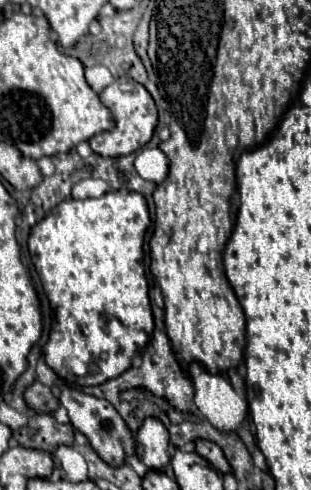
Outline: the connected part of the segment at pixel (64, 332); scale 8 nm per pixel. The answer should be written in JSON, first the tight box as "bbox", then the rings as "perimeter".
{"bbox":[29,187,154,384],"perimeter":[[[122,187],[119,190],[107,192],[105,196],[101,198],[85,198],[85,200],[65,200],[61,202],[49,216],[45,216],[33,230],[31,230],[31,236],[29,236],[29,254],[31,254],[31,260],[35,264],[35,270],[41,278],[41,284],[43,284],[43,290],[47,292],[47,297],[50,302],[51,309],[53,310],[57,323],[53,324],[50,332],[49,339],[45,348],[43,348],[43,356],[45,356],[45,362],[49,364],[49,368],[61,376],[63,380],[67,382],[91,382],[91,384],[103,384],[119,374],[123,374],[127,368],[129,368],[129,360],[133,360],[135,354],[139,354],[143,348],[145,348],[152,339],[154,332],[154,318],[152,307],[149,299],[149,284],[145,280],[145,270],[141,266],[141,256],[143,256],[143,236],[147,232],[151,224],[151,218],[149,218],[149,208],[147,208],[147,200],[137,194],[137,192],[127,191],[126,187]]]}

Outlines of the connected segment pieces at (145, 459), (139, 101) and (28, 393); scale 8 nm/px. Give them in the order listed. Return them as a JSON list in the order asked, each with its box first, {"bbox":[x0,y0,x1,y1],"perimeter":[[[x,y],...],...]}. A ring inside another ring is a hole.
[{"bbox":[135,416,169,468],"perimeter":[[[149,416],[143,420],[135,436],[135,452],[147,468],[163,468],[169,464],[169,434],[161,420]]]},{"bbox":[89,76,157,158],"perimeter":[[[121,76],[113,84],[109,84],[99,94],[99,98],[111,110],[111,114],[115,118],[115,128],[109,132],[101,132],[89,140],[93,152],[97,152],[99,156],[105,156],[105,158],[119,158],[119,156],[137,152],[151,140],[155,126],[157,126],[157,108],[155,108],[151,94],[145,90],[145,86],[135,82],[131,76]]]},{"bbox":[25,382,59,414],"perimeter":[[[33,382],[27,390],[25,390],[25,400],[29,404],[29,408],[37,414],[43,412],[53,412],[59,406],[57,396],[53,394],[53,390],[41,382]]]}]

